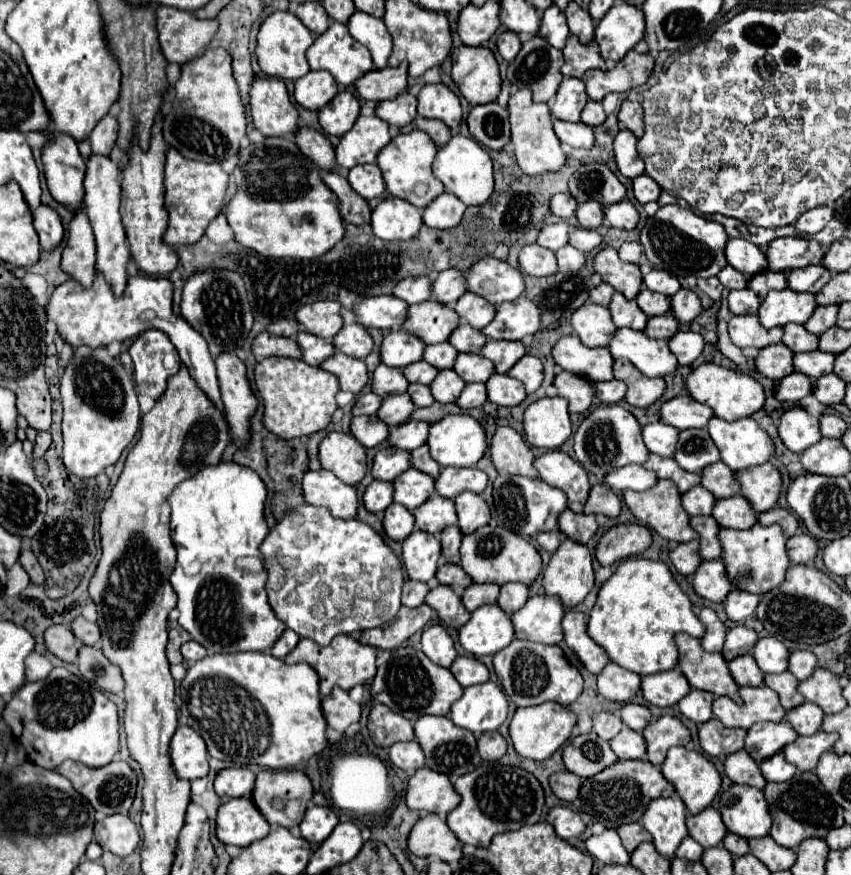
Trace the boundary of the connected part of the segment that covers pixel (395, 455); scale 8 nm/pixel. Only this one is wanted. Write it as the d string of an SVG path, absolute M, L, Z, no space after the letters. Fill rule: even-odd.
M388 446L388 448L378 450L378 454L374 456L372 474L374 474L376 480L392 482L400 474L404 474L408 468L412 468L410 452L394 448L394 446Z

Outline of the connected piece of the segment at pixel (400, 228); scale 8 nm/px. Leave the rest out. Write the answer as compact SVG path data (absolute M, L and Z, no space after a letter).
M390 196L372 212L372 230L382 240L412 240L422 226L422 210L400 198Z

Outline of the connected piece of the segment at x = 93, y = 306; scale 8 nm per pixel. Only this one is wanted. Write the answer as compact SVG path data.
M96 274L96 282L92 290L84 290L78 282L68 280L54 290L46 316L48 320L56 324L62 340L70 344L72 348L78 348L78 346L100 348L112 342L124 342L150 328L166 332L172 344L178 348L182 364L188 368L192 378L202 386L202 390L206 390L206 394L222 410L214 358L208 352L206 340L182 316L172 312L172 282L170 280L152 278L152 276L130 276L126 292L120 298L114 298L110 286L104 282L104 278L100 278L100 274Z

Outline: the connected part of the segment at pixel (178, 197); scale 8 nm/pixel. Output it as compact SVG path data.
M170 148L166 154L164 186L166 186L166 208L170 214L164 242L170 246L196 244L202 238L208 222L214 220L220 214L220 208L224 206L228 190L228 174L222 170L220 164L188 162L188 158L180 156L176 148Z

